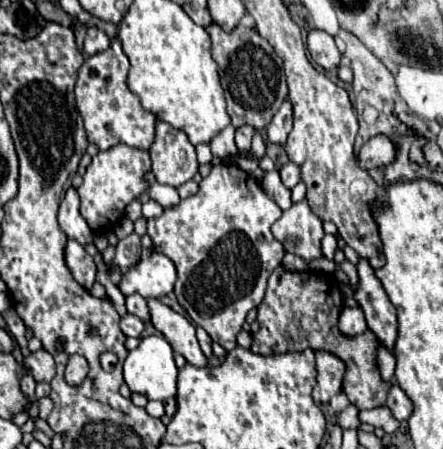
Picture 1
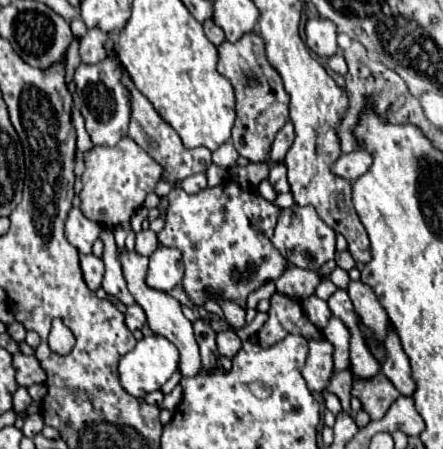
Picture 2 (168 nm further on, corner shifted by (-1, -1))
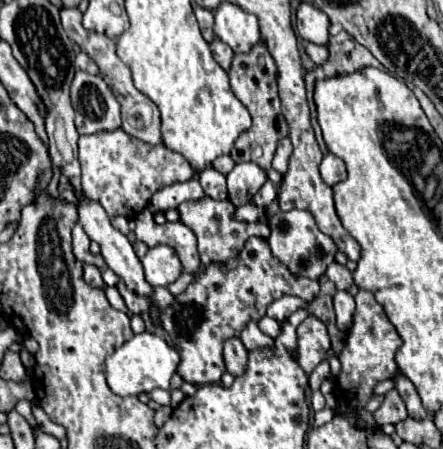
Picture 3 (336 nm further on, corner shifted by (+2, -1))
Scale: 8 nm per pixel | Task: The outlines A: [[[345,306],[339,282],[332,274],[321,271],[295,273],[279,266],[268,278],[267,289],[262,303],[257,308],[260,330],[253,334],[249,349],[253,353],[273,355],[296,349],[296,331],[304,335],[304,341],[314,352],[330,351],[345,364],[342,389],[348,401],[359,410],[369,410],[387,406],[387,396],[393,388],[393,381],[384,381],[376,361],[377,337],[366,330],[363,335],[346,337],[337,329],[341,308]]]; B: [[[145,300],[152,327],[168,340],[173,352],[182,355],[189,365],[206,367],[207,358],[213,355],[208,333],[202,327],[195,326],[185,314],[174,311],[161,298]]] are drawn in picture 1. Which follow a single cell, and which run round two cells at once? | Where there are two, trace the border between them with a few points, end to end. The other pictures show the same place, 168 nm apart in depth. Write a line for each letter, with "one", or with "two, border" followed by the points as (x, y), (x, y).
A: one
B: two, border (195, 326), (194, 331), (199, 347), (207, 357)

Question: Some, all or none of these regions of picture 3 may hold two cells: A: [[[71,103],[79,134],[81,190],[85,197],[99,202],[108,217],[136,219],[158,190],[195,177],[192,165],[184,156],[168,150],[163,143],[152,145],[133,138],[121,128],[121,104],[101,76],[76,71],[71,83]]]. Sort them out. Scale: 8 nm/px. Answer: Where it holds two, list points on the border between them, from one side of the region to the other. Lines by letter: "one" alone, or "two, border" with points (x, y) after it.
A: two, border (120, 128), (99, 131), (79, 135)

